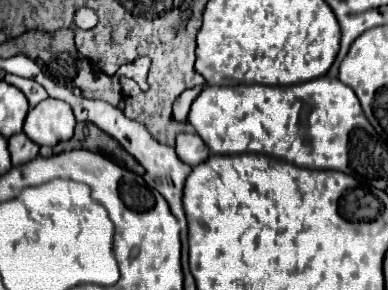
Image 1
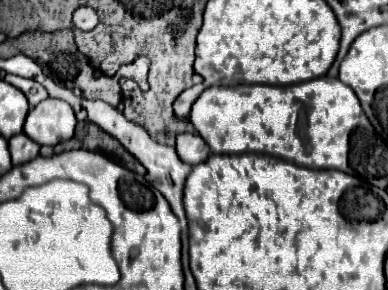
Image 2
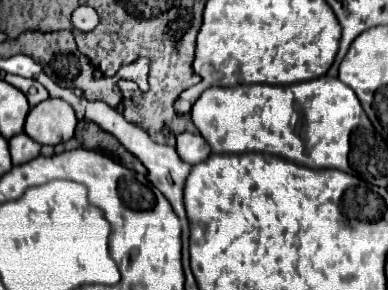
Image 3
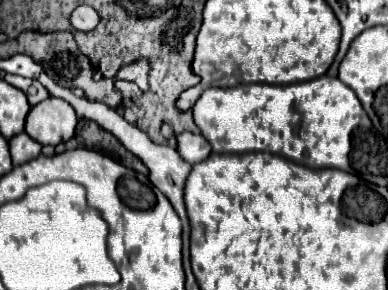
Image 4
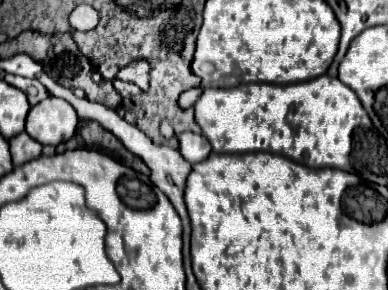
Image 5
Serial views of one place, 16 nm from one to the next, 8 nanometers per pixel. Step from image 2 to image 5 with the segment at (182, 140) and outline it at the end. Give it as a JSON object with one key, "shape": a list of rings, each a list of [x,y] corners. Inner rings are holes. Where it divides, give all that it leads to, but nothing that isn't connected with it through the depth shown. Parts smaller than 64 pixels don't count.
{"shape":[[[182,132],[178,136],[178,150],[182,152],[182,156],[190,162],[190,164],[198,164],[200,160],[204,160],[210,152],[212,146],[208,144],[208,140],[202,134],[194,134],[194,132]]]}

